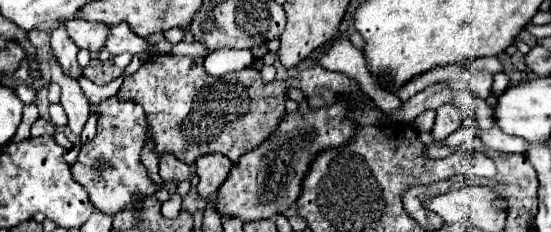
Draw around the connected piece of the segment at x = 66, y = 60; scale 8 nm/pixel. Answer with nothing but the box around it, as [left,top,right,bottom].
[51,25,81,79]

